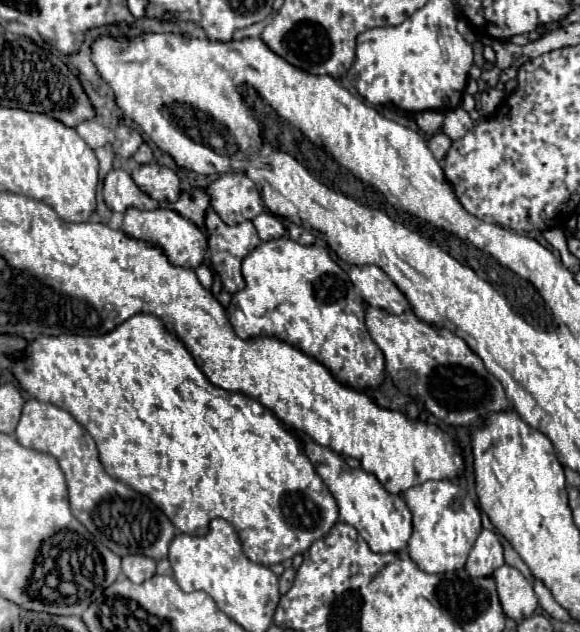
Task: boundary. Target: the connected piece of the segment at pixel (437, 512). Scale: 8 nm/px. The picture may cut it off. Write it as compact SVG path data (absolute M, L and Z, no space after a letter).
M426 481L404 491L402 497L414 515L414 531L408 541L408 553L412 561L426 573L462 569L476 537L482 531L480 509L470 499L468 491L452 481Z

